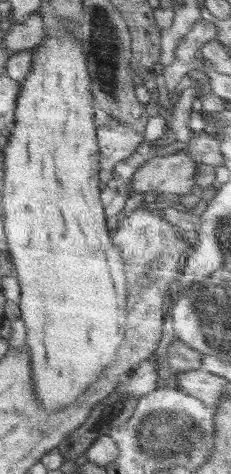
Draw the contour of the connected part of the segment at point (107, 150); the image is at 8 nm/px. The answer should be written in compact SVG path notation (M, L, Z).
M114 120L108 125L100 125L96 132L101 170L113 172L118 162L128 159L140 143L144 142L144 132L136 132Z

